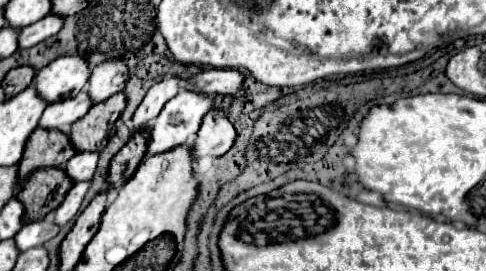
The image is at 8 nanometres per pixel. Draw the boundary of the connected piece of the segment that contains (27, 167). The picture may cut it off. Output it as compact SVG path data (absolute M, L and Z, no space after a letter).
M36 128L32 136L26 142L22 160L18 162L18 178L24 184L24 180L38 168L60 168L64 166L72 156L74 148L70 144L70 138L62 134L60 130L42 130Z

